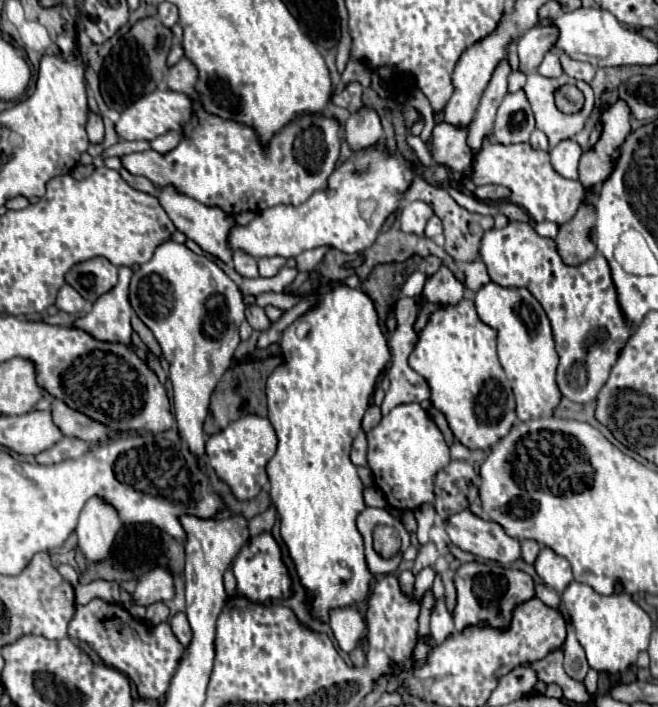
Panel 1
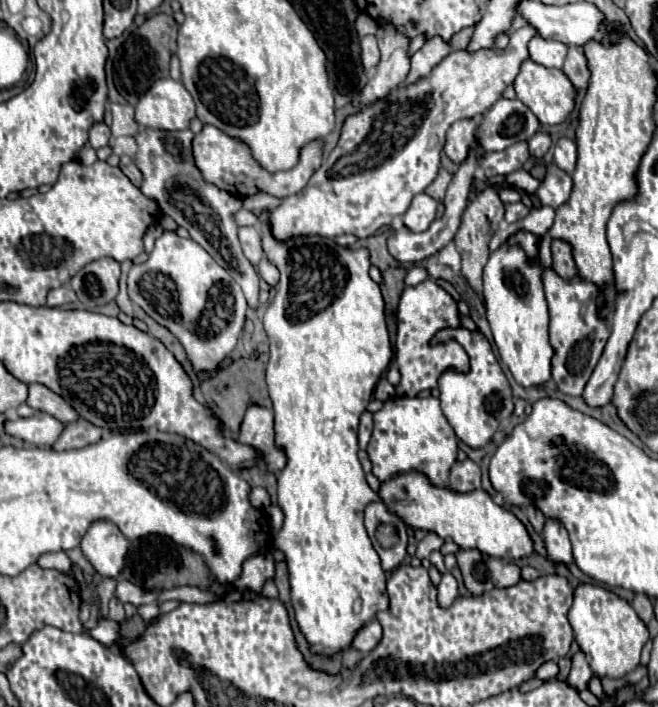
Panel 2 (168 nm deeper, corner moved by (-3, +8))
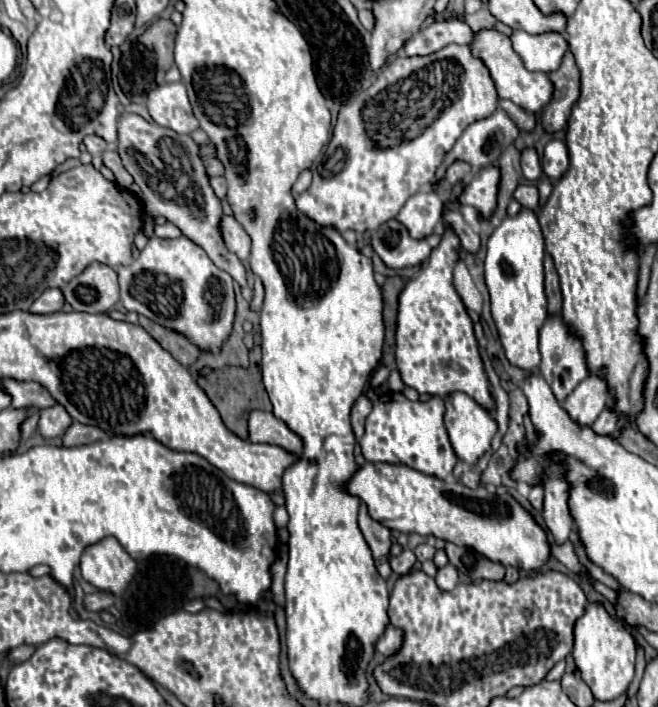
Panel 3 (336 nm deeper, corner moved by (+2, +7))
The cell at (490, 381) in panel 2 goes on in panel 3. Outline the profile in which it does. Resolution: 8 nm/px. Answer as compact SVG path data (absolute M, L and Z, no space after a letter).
M450 393L446 397L446 415L444 415L444 425L448 431L448 439L452 443L452 449L456 453L456 457L464 463L468 463L470 467L474 467L478 463L478 459L490 449L490 441L498 429L494 417L490 411L482 409L478 403L474 403L474 399L470 399L468 395L462 393Z

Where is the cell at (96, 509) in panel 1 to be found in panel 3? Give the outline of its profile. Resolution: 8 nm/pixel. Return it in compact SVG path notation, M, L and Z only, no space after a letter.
M102 539L94 547L88 547L80 559L82 577L100 591L108 591L114 597L122 597L128 583L136 573L136 561L126 555L116 539Z

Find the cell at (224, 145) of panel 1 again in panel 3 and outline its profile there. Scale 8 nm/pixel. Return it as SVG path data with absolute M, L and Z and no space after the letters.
M214 145L202 147L200 153L202 153L202 161L204 161L204 167L206 167L208 175L210 175L210 177L222 175L222 163L218 163L218 157L214 155Z

